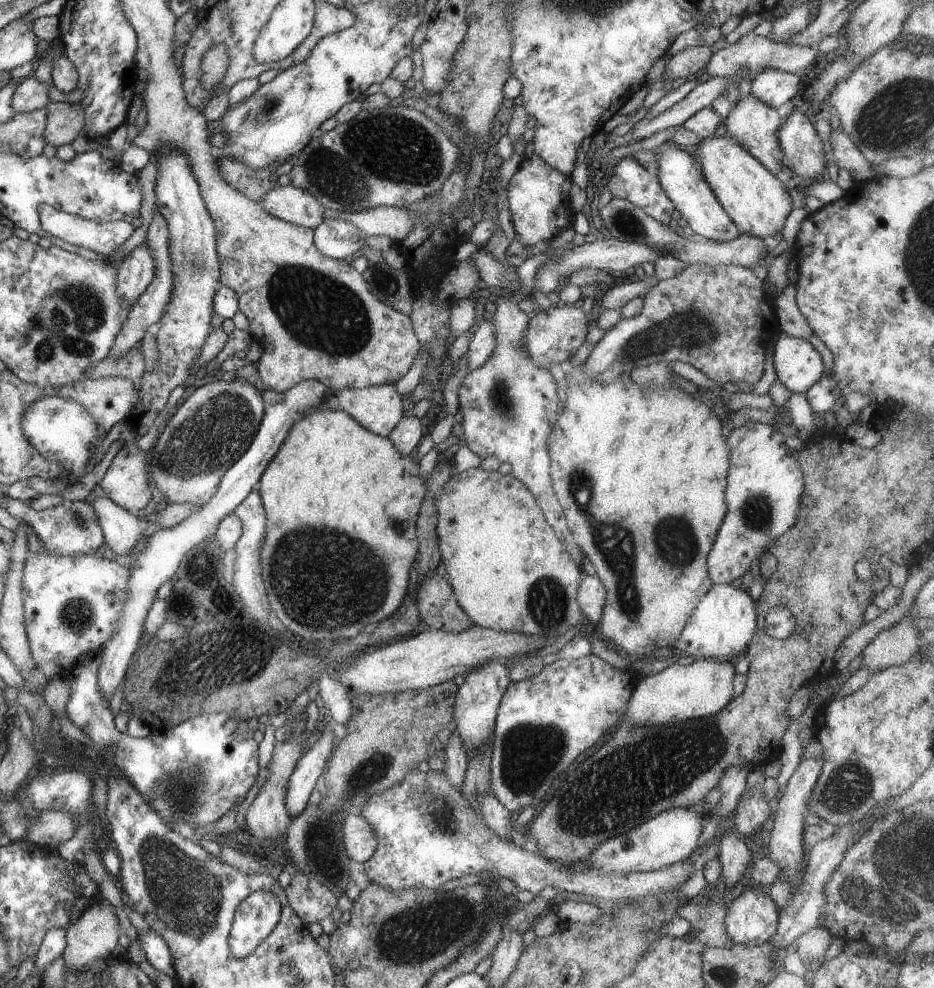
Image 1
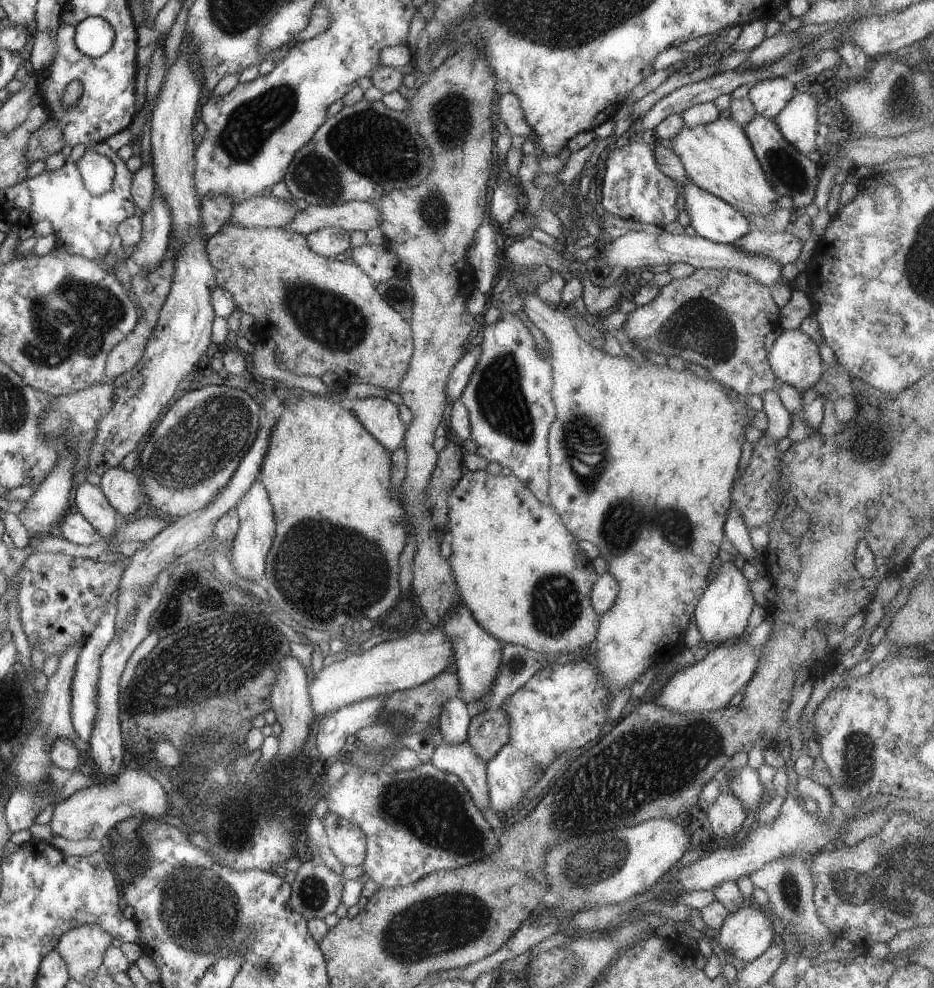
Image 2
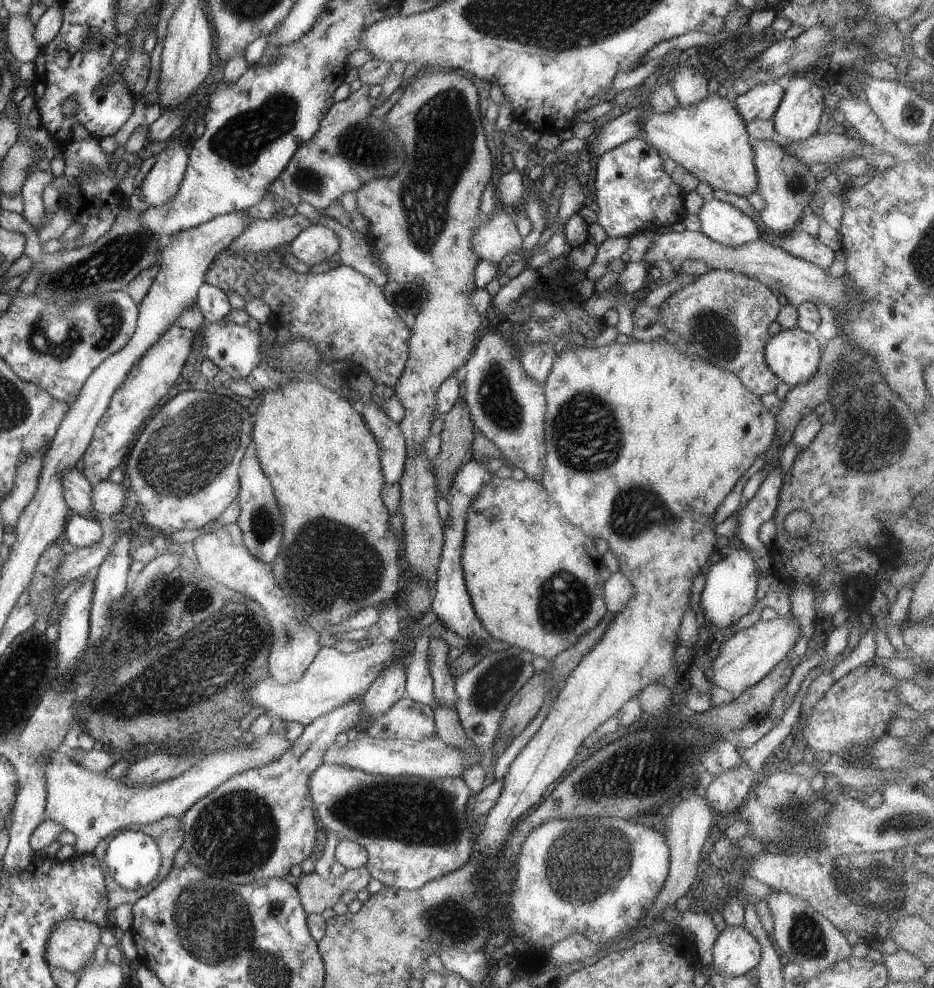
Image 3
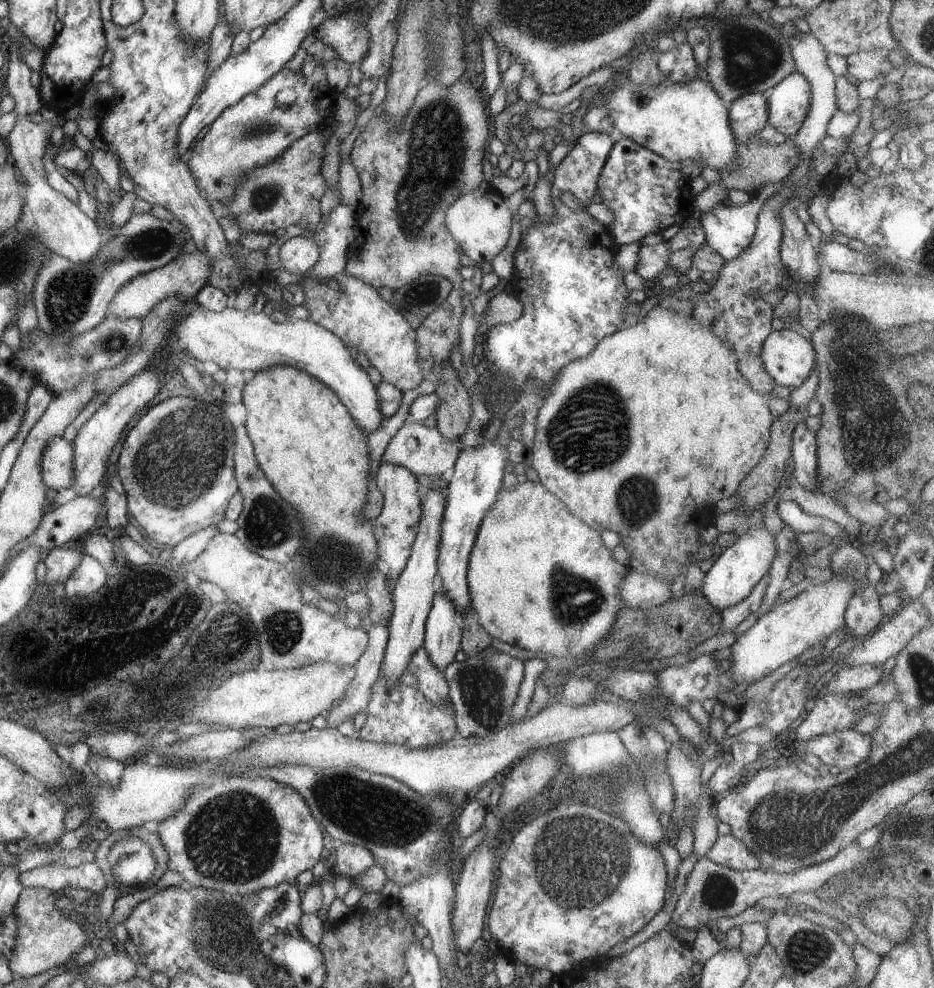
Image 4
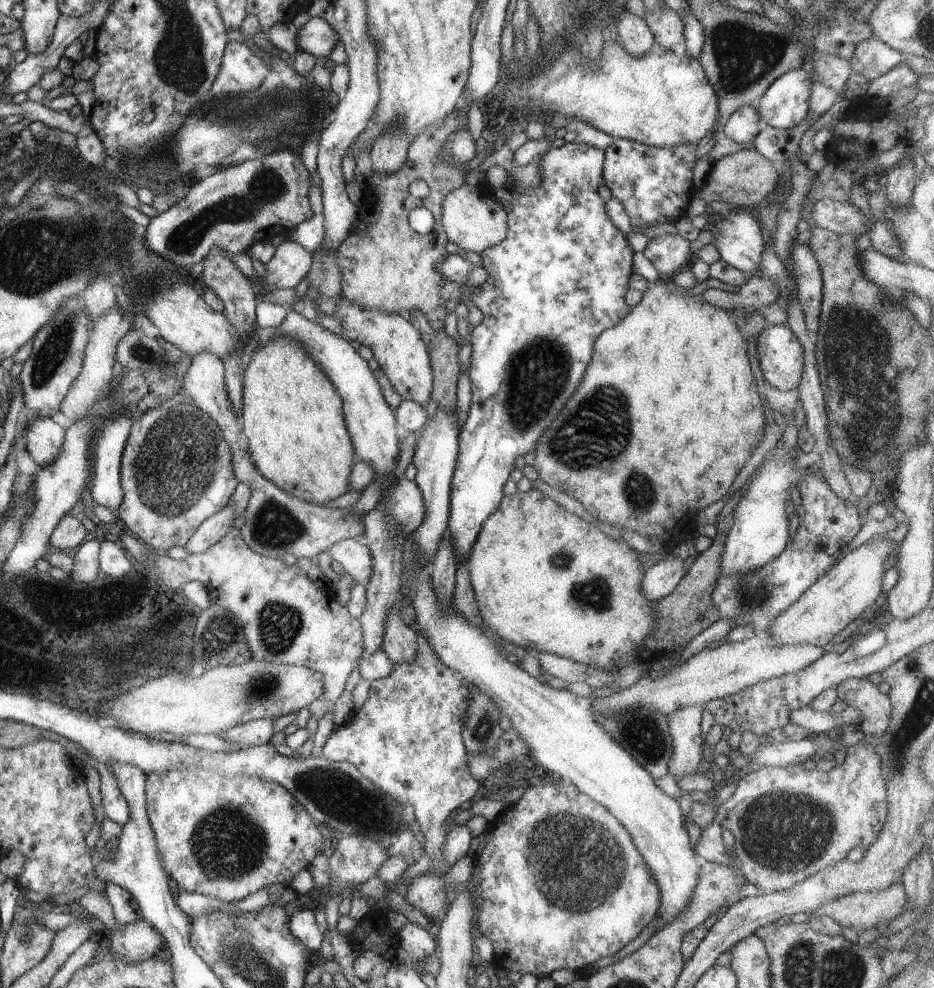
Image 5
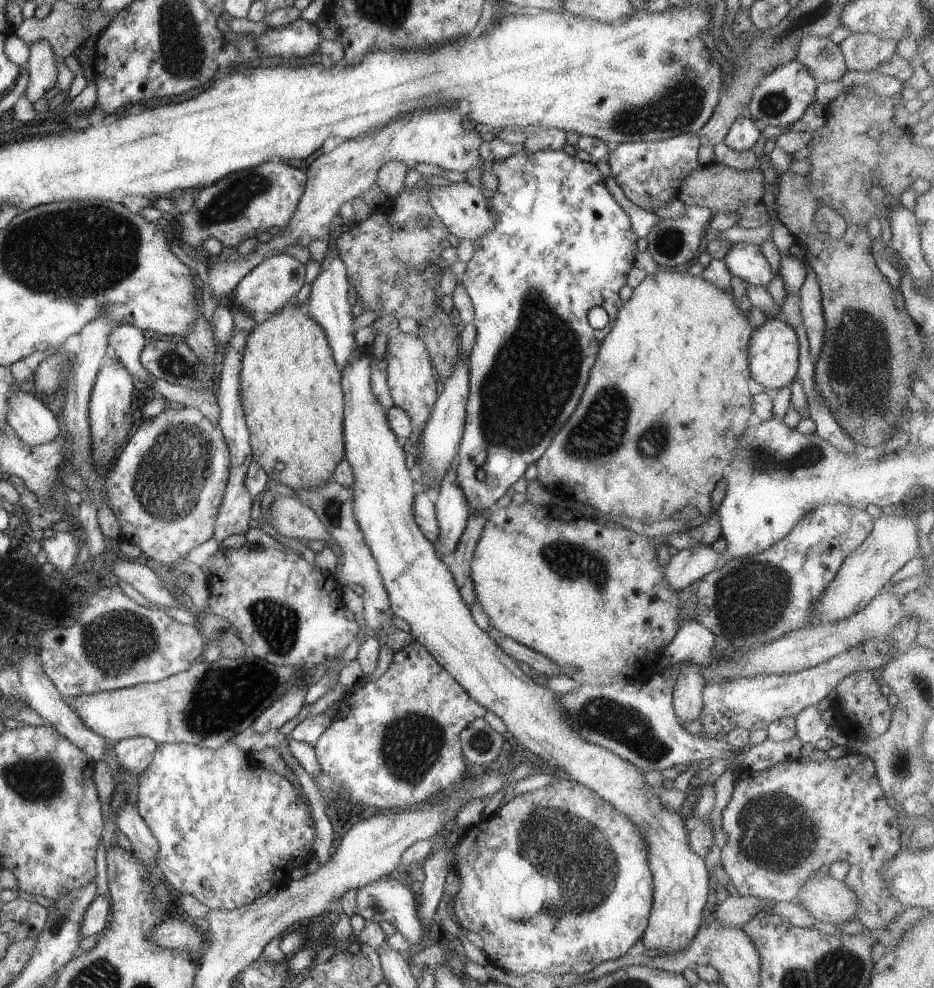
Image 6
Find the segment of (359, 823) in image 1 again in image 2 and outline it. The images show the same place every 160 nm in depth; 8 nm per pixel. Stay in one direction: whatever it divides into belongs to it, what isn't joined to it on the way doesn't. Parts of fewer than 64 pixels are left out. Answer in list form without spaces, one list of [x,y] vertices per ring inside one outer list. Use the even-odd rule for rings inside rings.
[[[328,811],[323,818],[323,827],[328,836],[329,847],[339,862],[360,865],[364,862],[368,846],[366,837],[353,822]]]

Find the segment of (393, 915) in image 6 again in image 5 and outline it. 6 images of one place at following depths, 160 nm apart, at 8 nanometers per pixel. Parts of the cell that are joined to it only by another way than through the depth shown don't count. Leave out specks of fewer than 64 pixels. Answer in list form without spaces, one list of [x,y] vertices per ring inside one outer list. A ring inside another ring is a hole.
[[[408,922],[398,931],[400,948],[416,961],[423,961],[437,951],[437,942],[428,931]]]

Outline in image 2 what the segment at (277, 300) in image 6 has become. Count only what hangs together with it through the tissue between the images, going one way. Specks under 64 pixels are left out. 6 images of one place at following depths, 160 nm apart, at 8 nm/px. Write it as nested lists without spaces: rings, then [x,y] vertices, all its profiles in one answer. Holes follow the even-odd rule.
[[[324,227],[307,235],[307,243],[316,254],[335,258],[337,254],[349,254],[350,233],[338,227]]]

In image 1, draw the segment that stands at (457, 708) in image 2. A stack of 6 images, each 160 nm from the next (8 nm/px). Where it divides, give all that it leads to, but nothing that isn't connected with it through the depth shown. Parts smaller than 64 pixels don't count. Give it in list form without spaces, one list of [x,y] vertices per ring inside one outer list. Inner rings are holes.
[[[454,729],[450,738],[448,738],[448,746],[442,751],[445,753],[444,770],[446,778],[462,791],[462,784],[468,767],[468,754],[466,748],[458,736],[458,732]]]

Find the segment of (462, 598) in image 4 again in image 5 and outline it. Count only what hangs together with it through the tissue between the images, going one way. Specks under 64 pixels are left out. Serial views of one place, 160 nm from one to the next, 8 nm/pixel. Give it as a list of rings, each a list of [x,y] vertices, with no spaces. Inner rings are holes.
[[[574,141],[572,143],[565,143],[563,146],[560,146],[559,148],[552,147],[548,152],[544,153],[541,156],[541,177],[542,182],[539,187],[524,187],[520,188],[519,190],[516,189],[516,186],[514,186],[514,190],[517,192],[512,193],[513,195],[513,208],[510,206],[510,208],[505,208],[506,214],[507,214],[507,225],[508,225],[508,234],[507,237],[502,241],[499,242],[497,245],[494,245],[493,247],[487,248],[486,250],[483,250],[480,254],[482,257],[483,266],[487,271],[488,274],[490,274],[489,278],[481,283],[480,289],[476,290],[474,292],[474,295],[471,296],[472,290],[465,290],[464,294],[466,294],[470,300],[474,302],[474,304],[483,312],[484,318],[483,321],[478,324],[472,330],[471,337],[470,338],[470,344],[471,344],[471,359],[468,369],[468,374],[471,380],[471,391],[472,391],[472,406],[469,410],[469,417],[467,418],[467,421],[463,424],[463,427],[461,428],[459,432],[459,453],[457,456],[457,463],[455,464],[455,469],[453,472],[452,477],[452,490],[450,493],[449,498],[449,519],[447,522],[447,532],[446,534],[449,534],[449,541],[453,545],[454,554],[459,558],[459,564],[460,559],[466,559],[467,556],[471,552],[471,548],[474,546],[475,540],[477,539],[478,533],[480,532],[481,526],[483,525],[483,522],[488,518],[493,512],[496,512],[498,510],[498,505],[500,504],[500,501],[502,500],[503,494],[502,494],[502,488],[504,488],[504,484],[508,482],[508,479],[510,479],[510,472],[512,472],[515,469],[514,466],[514,460],[518,458],[518,456],[524,456],[526,453],[530,451],[534,451],[537,445],[537,442],[540,440],[540,437],[543,435],[543,432],[549,428],[550,422],[558,416],[558,412],[564,408],[564,404],[566,404],[566,400],[572,396],[572,392],[574,392],[574,388],[578,386],[578,382],[582,380],[582,377],[584,376],[587,364],[592,360],[592,353],[594,348],[595,340],[600,336],[606,329],[614,328],[620,321],[623,319],[630,311],[631,306],[626,302],[625,294],[628,292],[629,289],[629,280],[630,275],[633,273],[632,270],[632,263],[633,263],[633,254],[634,251],[632,250],[632,247],[629,245],[627,241],[626,235],[614,226],[612,224],[612,221],[608,218],[608,215],[606,214],[605,209],[605,202],[600,198],[598,195],[598,187],[603,186],[603,162],[605,159],[605,151],[599,148],[594,148],[593,146],[590,146],[589,144],[586,144],[582,141]]]

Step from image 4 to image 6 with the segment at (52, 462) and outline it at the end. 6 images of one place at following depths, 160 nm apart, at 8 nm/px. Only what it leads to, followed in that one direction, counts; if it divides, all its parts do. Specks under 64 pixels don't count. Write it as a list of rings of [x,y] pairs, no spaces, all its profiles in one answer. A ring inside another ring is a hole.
[[[12,388],[7,403],[7,424],[17,432],[22,443],[35,447],[61,438],[55,413],[40,397]]]

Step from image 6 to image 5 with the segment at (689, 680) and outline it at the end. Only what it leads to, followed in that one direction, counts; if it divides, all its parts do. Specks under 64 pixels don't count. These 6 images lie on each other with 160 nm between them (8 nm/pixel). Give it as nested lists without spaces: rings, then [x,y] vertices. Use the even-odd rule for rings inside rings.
[[[705,705],[680,708],[668,718],[673,753],[668,770],[676,780],[695,775],[703,761],[704,734],[700,731],[702,711]]]

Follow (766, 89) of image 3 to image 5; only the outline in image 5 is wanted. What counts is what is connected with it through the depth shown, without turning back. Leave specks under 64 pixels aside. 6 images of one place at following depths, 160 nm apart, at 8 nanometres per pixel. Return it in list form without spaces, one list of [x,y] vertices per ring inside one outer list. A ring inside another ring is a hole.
[[[744,105],[730,115],[724,124],[723,132],[730,140],[740,144],[753,142],[761,131],[762,124],[755,105]]]

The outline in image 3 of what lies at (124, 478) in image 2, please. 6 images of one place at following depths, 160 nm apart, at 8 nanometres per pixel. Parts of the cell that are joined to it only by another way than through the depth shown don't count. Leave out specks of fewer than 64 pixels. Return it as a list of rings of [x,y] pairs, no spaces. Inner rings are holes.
[[[103,480],[95,484],[93,486],[92,500],[93,511],[98,521],[110,519],[114,514],[123,512],[124,500],[129,493],[122,483]]]

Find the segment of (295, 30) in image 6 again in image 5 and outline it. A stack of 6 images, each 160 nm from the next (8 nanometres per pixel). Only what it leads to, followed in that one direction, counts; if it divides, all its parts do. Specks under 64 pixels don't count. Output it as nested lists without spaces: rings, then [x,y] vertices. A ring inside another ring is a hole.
[[[311,17],[299,29],[298,46],[301,52],[308,52],[315,58],[328,58],[339,40],[331,24],[320,17]]]

